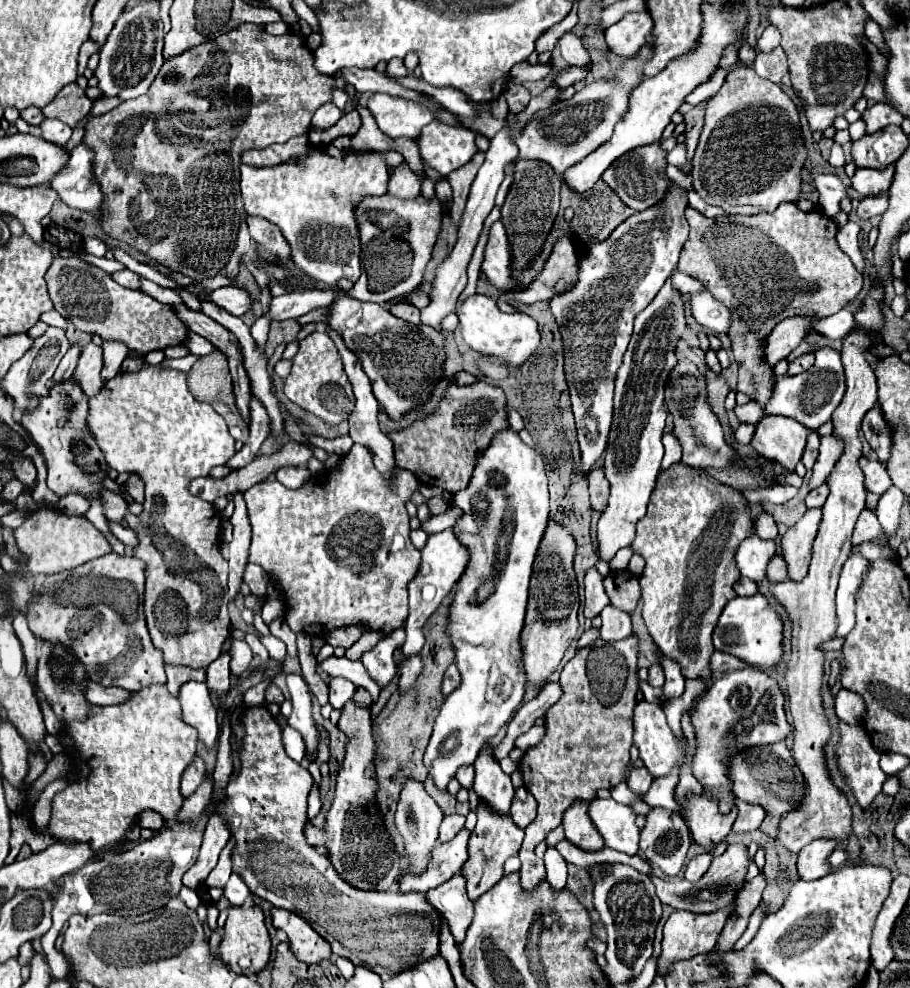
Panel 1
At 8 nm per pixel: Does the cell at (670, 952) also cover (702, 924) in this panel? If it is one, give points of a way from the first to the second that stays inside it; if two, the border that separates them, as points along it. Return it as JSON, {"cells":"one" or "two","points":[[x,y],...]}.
{"cells":"one","points":[[681,931]]}

